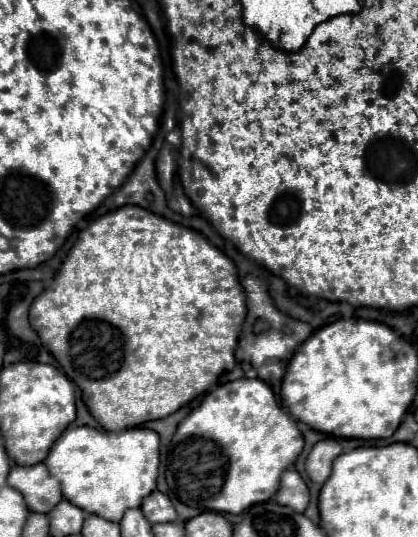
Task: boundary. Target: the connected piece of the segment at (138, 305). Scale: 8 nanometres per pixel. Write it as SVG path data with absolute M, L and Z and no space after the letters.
M122 206L114 212L108 212L93 220L88 228L84 228L78 234L78 240L74 242L72 250L68 252L62 268L58 270L52 286L52 290L44 290L30 306L30 324L38 332L42 344L54 354L62 370L72 378L80 390L82 400L86 402L90 414L100 422L100 426L108 432L120 432L132 426L140 426L148 420L166 418L168 414L176 412L180 406L190 402L192 398L205 394L212 386L216 385L219 378L226 372L230 372L236 366L234 360L234 348L238 344L238 334L242 330L242 316L246 316L246 304L244 304L244 290L236 276L234 262L222 254L217 247L211 244L200 232L174 224L150 210L144 210L140 206Z

